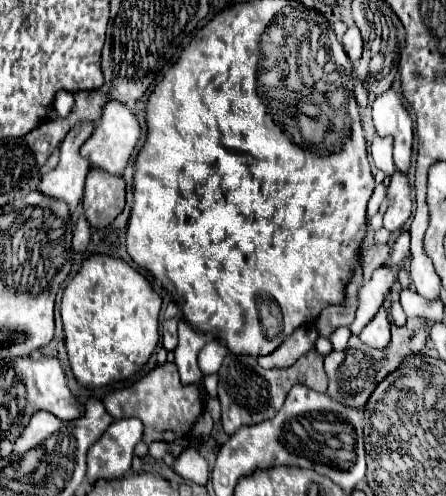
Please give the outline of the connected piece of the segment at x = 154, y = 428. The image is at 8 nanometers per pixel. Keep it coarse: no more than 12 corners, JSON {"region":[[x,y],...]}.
{"region":[[174,362],[104,396],[114,420],[138,418],[148,442],[186,438],[204,384]]}

